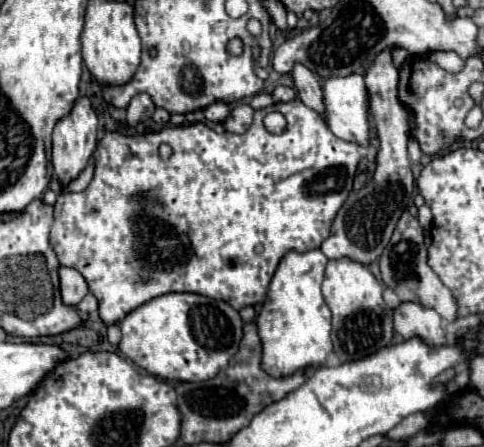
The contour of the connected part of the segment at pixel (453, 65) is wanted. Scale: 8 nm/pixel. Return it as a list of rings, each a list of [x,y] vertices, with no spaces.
[[[431,52],[431,54],[423,54],[423,58],[439,64],[447,72],[461,72],[463,64],[465,64],[455,52]]]

